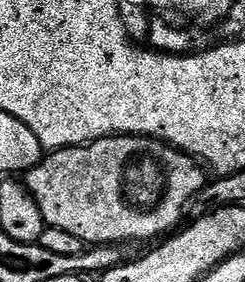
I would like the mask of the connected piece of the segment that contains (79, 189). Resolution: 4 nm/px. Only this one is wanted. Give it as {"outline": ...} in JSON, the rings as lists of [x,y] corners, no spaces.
{"outline":[[[114,134],[111,138],[87,142],[85,146],[70,146],[67,150],[47,153],[25,175],[24,185],[36,200],[47,226],[64,228],[64,232],[80,236],[80,240],[87,244],[127,244],[146,242],[149,238],[158,240],[179,229],[182,214],[184,218],[190,201],[208,181],[201,169],[203,167],[189,154],[158,138]]]}

